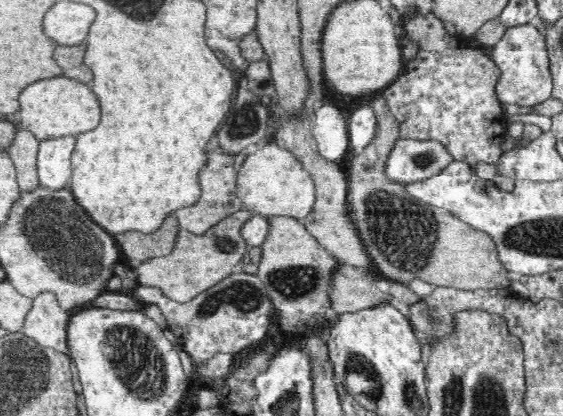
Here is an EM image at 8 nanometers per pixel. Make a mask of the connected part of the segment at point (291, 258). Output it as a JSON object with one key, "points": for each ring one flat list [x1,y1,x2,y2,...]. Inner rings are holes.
{"points":[[266,216,265,221,268,222,268,234,264,237,264,243,260,244,260,247,262,249,262,255,261,260,259,261,259,265,254,267,255,275,263,281,263,284,267,288,271,304,273,304,273,307,277,309,277,313,279,313,279,325,281,325,281,328,283,331,288,333,288,335,293,335,294,339,299,339,309,328,312,328,313,326,319,326,319,330,322,330,322,323,326,322,327,318,330,318,331,314,334,314,332,311,332,307,328,291,330,290,330,287,333,286,333,274,335,272,335,269,337,269,337,265,339,265,337,259,330,254,308,231,307,228,302,224,300,220,296,220,292,217,287,216]]}

